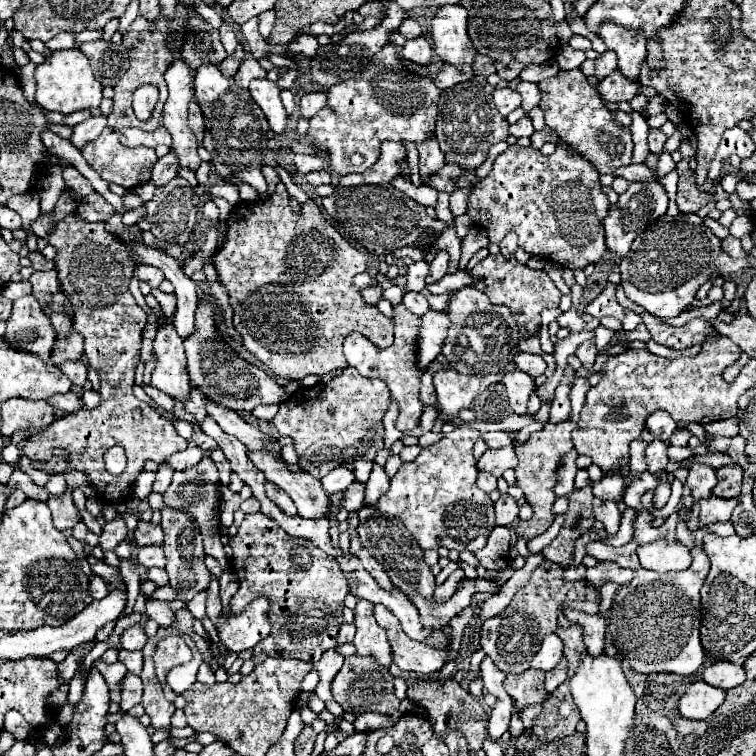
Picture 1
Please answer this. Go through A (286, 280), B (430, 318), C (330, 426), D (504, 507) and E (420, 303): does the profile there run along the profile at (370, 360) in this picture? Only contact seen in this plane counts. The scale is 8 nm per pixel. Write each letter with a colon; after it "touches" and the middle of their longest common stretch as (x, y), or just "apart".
A: touches (369, 338)
B: touches (418, 344)
C: touches (372, 378)
D: apart
E: touches (410, 310)

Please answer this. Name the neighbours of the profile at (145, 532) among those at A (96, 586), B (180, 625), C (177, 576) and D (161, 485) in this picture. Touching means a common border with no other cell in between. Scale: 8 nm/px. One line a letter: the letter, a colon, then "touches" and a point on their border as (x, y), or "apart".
A: apart
B: apart
C: touches (164, 533)
D: apart

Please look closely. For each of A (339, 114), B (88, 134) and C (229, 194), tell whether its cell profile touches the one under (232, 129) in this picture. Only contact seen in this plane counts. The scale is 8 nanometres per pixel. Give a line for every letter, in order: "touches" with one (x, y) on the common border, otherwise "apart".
A: apart
B: apart
C: touches (224, 181)

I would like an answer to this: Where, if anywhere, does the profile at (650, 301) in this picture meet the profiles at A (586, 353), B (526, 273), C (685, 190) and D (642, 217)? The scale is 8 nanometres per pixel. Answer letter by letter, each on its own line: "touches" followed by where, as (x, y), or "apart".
A: apart
B: apart
C: touches (688, 212)
D: touches (640, 234)

